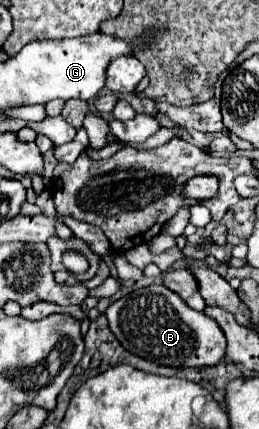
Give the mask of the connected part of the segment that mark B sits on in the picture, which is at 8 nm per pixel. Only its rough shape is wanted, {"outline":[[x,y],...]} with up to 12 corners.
{"outline":[[164,285],[104,315],[126,351],[158,365],[224,359],[220,325]]}

